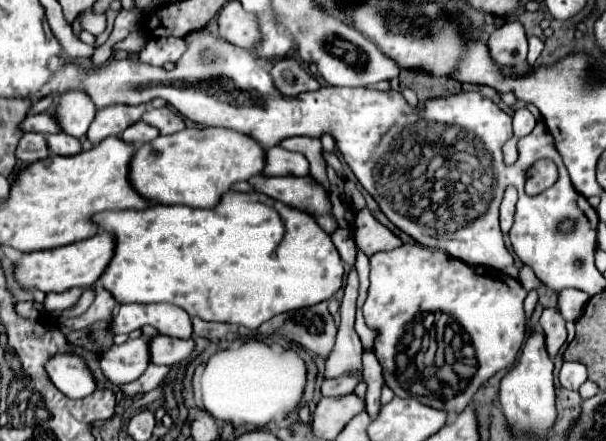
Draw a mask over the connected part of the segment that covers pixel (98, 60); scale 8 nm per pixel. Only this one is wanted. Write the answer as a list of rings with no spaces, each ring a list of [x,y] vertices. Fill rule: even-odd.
[[[107,40],[103,46],[99,46],[97,50],[95,50],[95,54],[93,54],[93,60],[91,60],[91,64],[95,64],[95,66],[99,66],[99,64],[105,64],[109,58],[111,58],[111,48],[113,48],[115,44],[111,42],[111,40]]]

